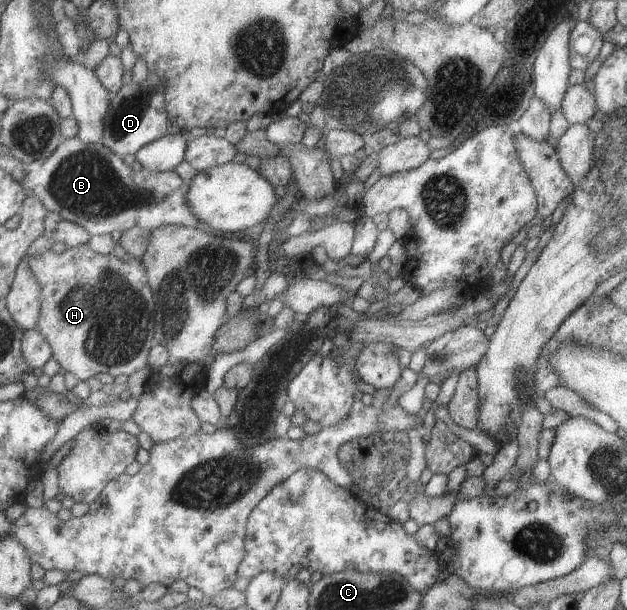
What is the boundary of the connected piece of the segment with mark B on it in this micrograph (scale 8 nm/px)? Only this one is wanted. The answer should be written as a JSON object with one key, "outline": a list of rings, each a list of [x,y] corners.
{"outline":[[[78,136],[65,139],[65,142],[49,156],[27,164],[26,177],[21,184],[25,187],[29,197],[42,202],[49,212],[59,213],[66,221],[79,223],[92,235],[111,234],[119,230],[124,234],[129,229],[149,232],[158,226],[179,225],[195,228],[197,220],[185,202],[188,185],[179,178],[175,171],[150,171],[141,168],[135,172],[131,165],[123,162],[123,157],[113,152],[103,142],[87,144]]]}

